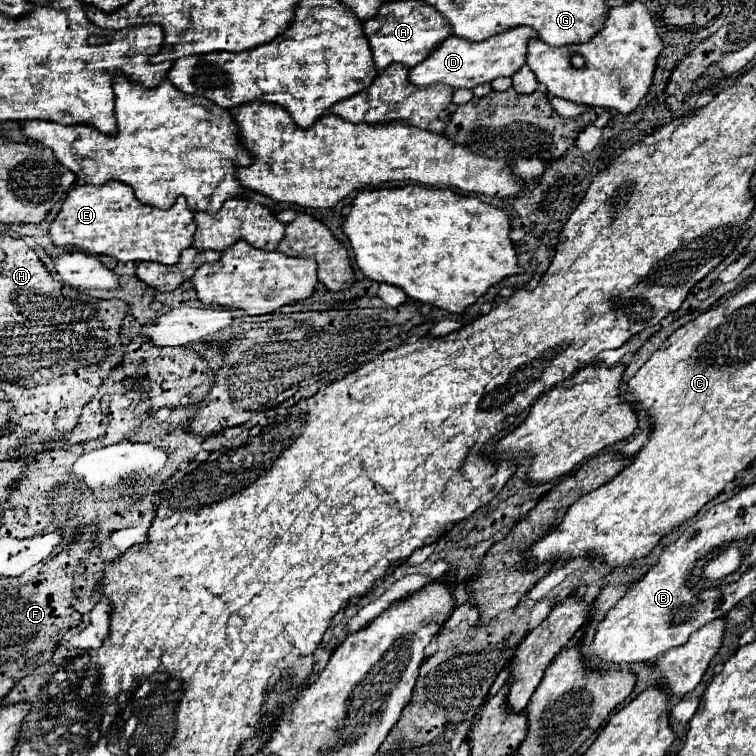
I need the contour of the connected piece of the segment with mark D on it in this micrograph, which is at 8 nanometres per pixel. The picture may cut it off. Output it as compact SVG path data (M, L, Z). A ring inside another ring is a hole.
M513 27L485 41L465 41L459 37L447 37L445 41L441 41L439 47L435 47L427 55L425 61L409 69L409 81L415 87L429 87L435 83L443 83L453 89L459 87L473 89L481 83L491 83L497 77L511 77L521 65L525 65L527 41L533 37L537 37L537 33L531 27Z

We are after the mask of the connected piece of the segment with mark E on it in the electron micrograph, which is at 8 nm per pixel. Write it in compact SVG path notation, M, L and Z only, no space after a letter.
M121 181L105 185L75 185L49 227L49 239L55 247L77 247L85 253L111 255L117 261L155 261L175 265L183 249L191 247L195 233L193 209L185 197L179 197L173 207L157 209L141 203L133 189Z

